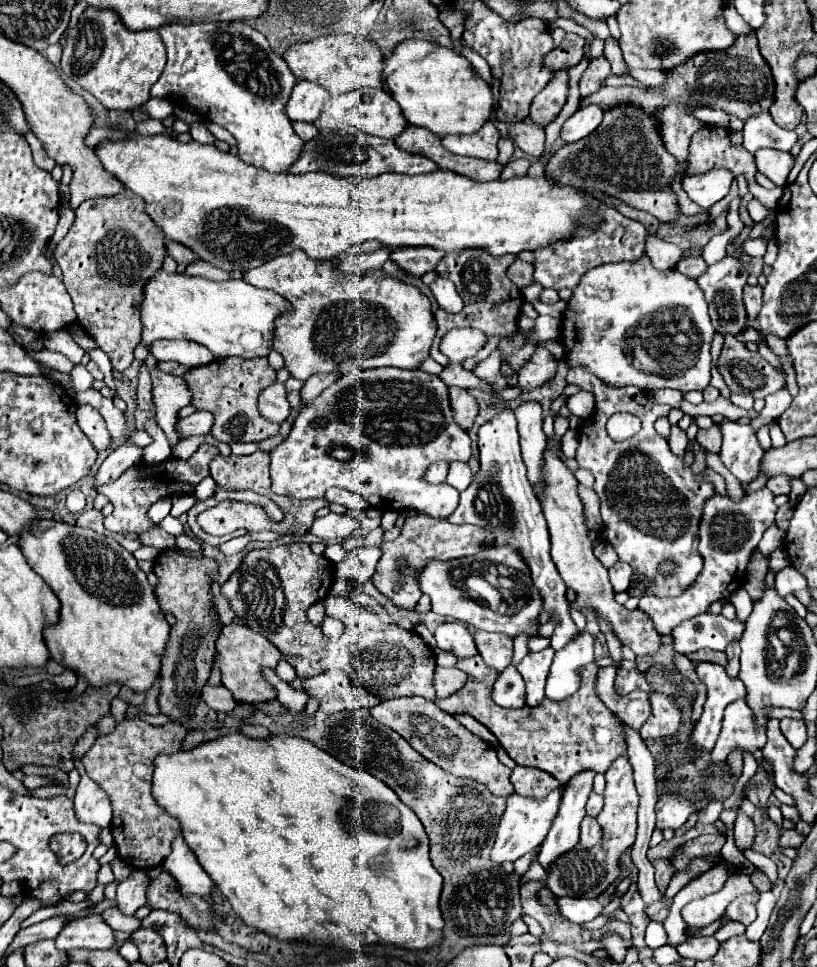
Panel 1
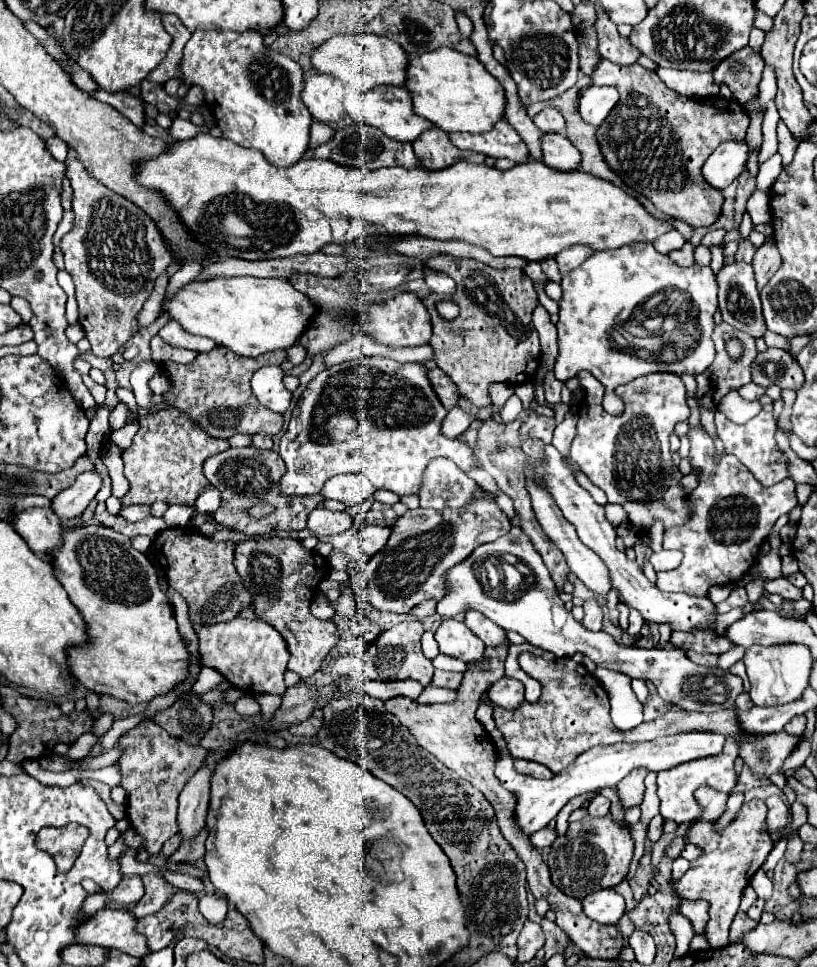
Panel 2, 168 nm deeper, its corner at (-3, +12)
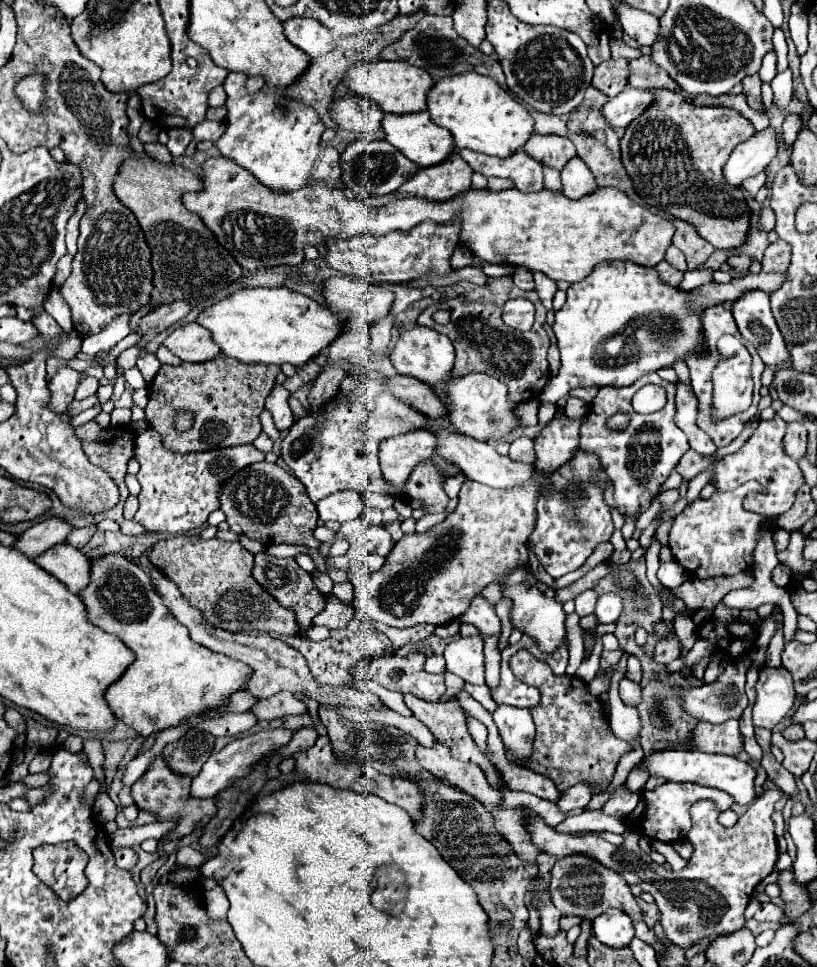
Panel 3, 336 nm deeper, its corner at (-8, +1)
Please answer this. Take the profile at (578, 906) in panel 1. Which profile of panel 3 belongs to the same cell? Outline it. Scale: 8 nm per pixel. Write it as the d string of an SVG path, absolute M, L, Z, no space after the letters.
M609 909L607 913L593 919L593 935L607 947L621 949L629 947L633 939L633 925L627 913L619 913L617 909Z

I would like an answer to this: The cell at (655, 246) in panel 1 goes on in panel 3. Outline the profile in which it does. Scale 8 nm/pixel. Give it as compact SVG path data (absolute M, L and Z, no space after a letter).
M671 245L669 249L667 249L667 257L665 257L665 261L671 265L671 267L675 267L675 269L679 269L679 271L687 271L687 263L685 263L685 257L683 257L683 253L675 247L675 245Z

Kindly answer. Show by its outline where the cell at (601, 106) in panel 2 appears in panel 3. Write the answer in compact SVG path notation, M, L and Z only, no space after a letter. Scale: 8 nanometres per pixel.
M627 87L617 97L609 99L609 103L603 107L603 115L611 125L615 127L627 127L631 121L635 121L641 113L645 113L655 101L655 95L651 91L641 91Z

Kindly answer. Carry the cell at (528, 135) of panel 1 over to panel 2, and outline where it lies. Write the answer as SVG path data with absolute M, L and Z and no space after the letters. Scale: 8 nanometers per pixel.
M556 132L542 134L542 156L546 166L564 172L576 170L582 160L578 148L564 134L556 134Z

